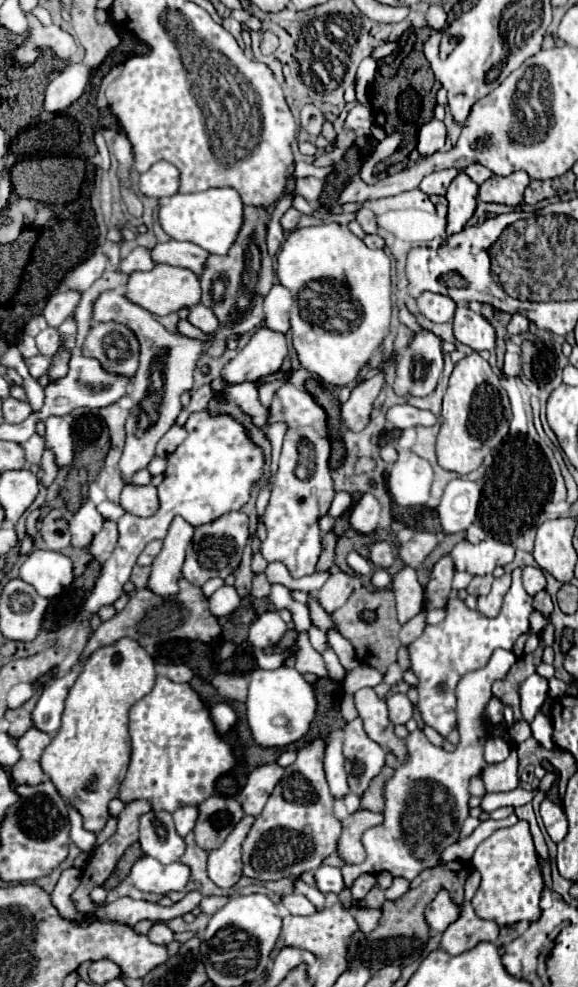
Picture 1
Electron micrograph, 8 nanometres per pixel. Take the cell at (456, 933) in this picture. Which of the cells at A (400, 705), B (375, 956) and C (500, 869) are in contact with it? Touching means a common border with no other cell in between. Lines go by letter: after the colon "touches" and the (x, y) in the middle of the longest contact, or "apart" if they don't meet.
A: apart
B: touches (464, 884)
C: touches (472, 905)

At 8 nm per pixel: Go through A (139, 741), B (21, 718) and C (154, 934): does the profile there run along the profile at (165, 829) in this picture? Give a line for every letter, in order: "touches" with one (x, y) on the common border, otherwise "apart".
A: touches (162, 810)
B: apart
C: apart

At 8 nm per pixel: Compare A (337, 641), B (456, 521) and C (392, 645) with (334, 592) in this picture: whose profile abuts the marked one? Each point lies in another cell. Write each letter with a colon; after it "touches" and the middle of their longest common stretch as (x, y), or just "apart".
A: apart
B: apart
C: touches (346, 600)

